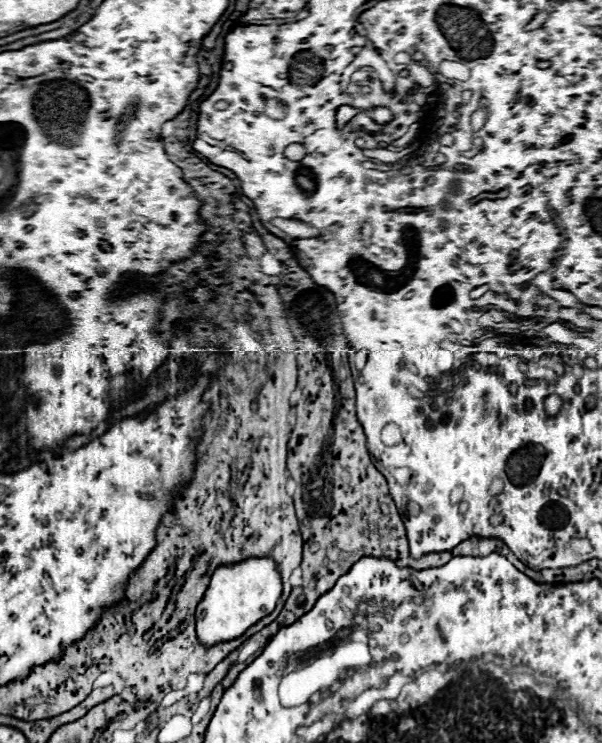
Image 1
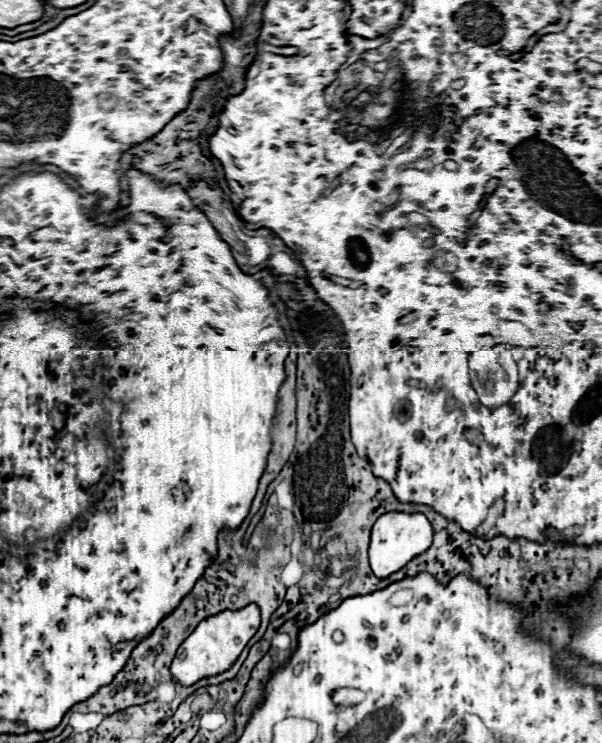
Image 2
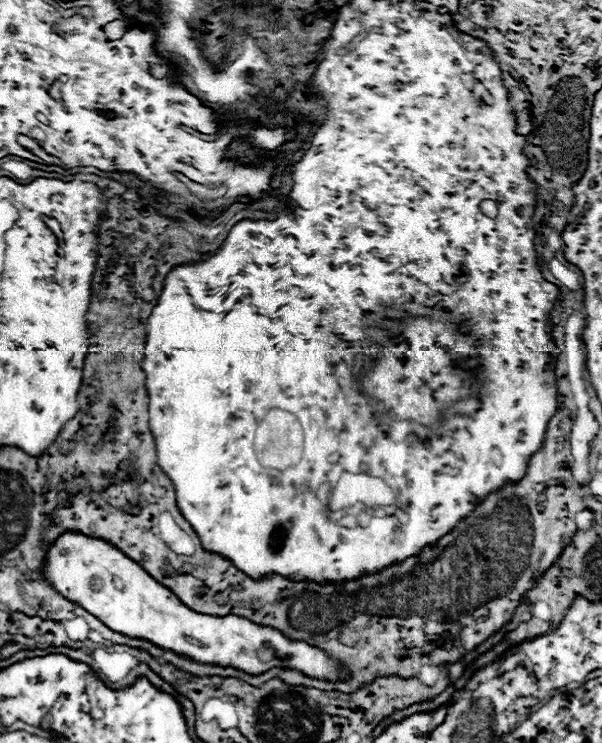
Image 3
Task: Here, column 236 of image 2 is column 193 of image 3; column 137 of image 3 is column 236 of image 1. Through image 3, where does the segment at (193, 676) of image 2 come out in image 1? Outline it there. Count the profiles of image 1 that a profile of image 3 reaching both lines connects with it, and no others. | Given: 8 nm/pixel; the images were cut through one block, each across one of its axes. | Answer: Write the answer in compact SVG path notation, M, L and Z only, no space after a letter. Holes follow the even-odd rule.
M246 558L242 562L220 566L212 574L210 586L196 610L196 632L204 646L234 640L242 636L252 624L268 616L282 594L282 580L274 558Z

